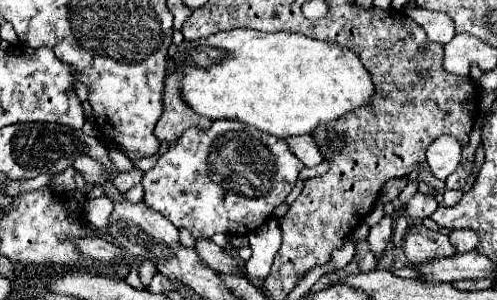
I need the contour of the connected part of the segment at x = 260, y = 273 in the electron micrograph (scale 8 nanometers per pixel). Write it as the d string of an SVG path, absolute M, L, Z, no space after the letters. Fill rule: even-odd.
M271 217L265 225L248 235L252 249L251 259L245 263L245 273L253 281L263 281L269 271L275 253L281 247L281 231L279 231L279 219Z

